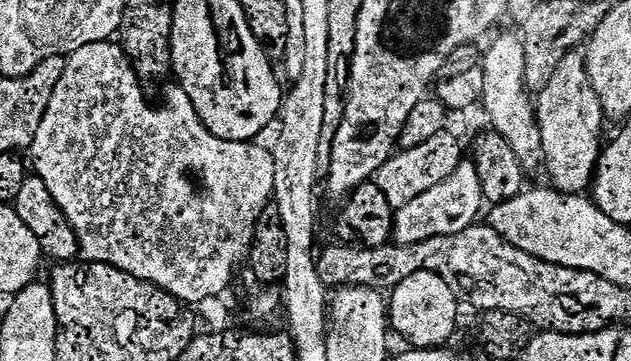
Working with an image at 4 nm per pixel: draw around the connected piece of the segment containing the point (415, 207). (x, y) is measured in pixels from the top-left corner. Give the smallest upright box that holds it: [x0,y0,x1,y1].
[392,170,485,246]

